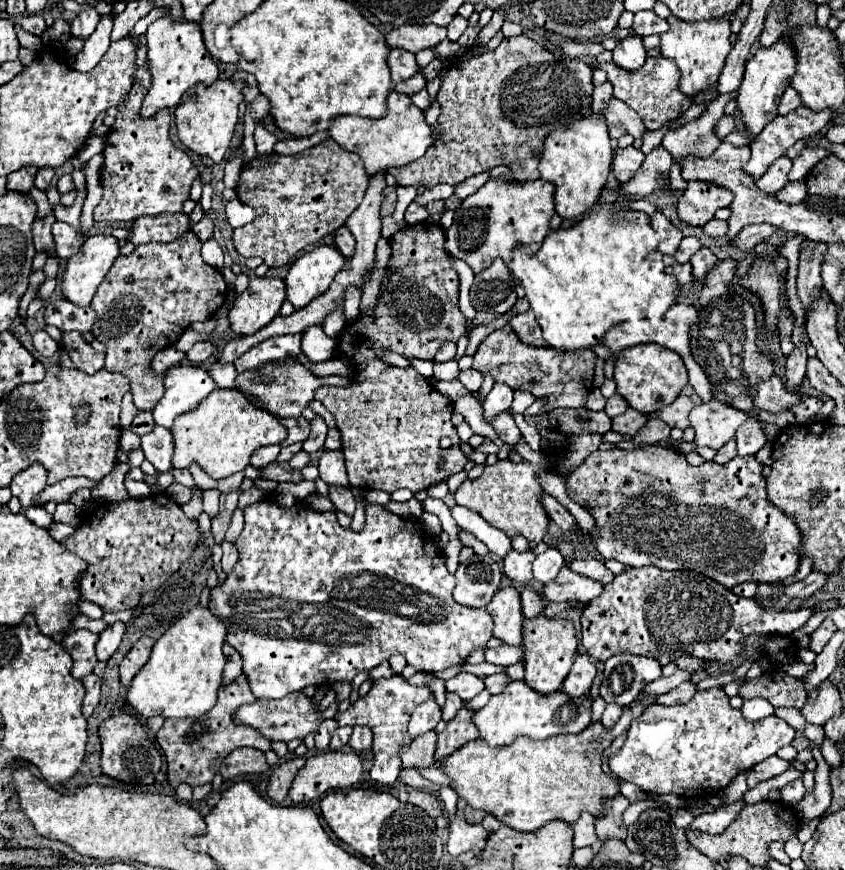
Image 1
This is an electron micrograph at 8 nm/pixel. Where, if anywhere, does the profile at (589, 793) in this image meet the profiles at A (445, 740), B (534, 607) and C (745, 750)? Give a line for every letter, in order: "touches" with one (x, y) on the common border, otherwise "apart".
A: touches (458, 748)
B: apart
C: touches (638, 716)

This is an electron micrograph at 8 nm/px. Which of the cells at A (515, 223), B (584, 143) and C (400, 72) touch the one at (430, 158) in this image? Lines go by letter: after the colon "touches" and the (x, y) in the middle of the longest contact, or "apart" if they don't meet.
A: touches (528, 180)
B: touches (552, 132)
C: apart

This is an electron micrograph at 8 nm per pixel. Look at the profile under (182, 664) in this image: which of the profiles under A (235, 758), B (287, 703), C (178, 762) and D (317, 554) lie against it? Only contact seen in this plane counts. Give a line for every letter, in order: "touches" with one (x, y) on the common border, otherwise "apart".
A: apart
B: apart
C: touches (201, 715)
D: touches (221, 620)

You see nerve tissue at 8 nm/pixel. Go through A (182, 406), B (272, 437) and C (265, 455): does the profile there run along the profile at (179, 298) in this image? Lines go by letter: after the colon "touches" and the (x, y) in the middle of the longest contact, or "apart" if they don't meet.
A: touches (163, 393)
B: apart
C: apart

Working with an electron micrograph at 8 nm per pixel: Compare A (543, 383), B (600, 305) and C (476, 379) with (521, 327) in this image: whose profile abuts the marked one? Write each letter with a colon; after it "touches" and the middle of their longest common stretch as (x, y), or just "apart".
A: touches (520, 339)
B: touches (538, 325)
C: apart

